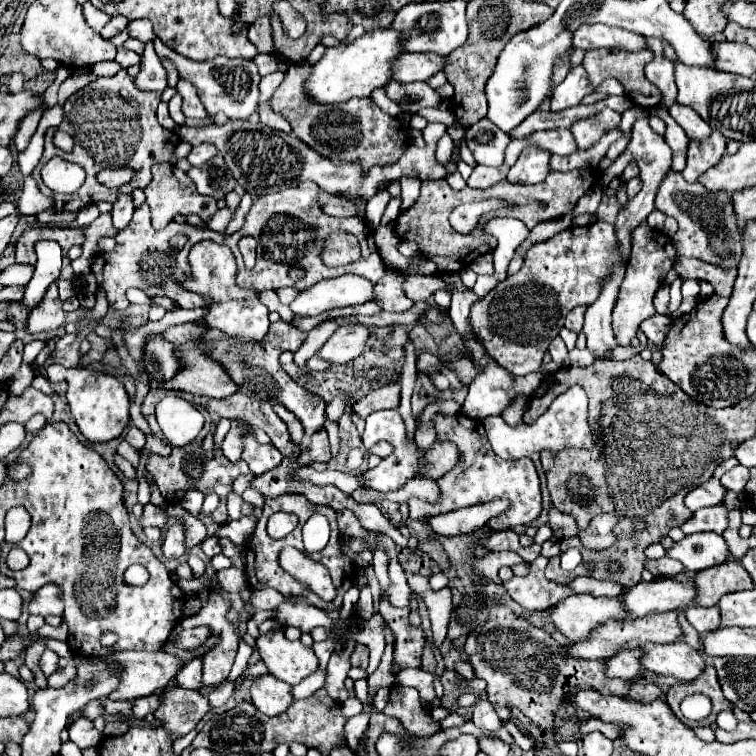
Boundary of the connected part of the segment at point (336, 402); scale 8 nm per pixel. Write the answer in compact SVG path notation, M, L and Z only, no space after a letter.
M346 395L332 399L332 403L326 407L326 419L328 419L328 421L338 423L338 419L340 419L340 415L342 415L344 407L346 407L346 401L348 401L348 397L346 397Z

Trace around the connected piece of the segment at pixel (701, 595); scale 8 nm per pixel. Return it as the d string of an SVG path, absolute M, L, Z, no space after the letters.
M728 559L724 561L724 565L716 565L712 569L704 569L696 573L694 581L698 585L696 603L704 607L716 605L726 593L746 591L754 587L752 577L736 559Z

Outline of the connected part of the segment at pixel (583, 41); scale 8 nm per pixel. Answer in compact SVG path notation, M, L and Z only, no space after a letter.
M582 25L572 33L572 45L580 49L624 49L624 51L640 51L648 49L644 37L620 29L620 27L608 27L608 25Z

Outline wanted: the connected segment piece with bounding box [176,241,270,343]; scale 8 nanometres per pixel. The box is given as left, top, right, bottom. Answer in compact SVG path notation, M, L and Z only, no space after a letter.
M200 241L190 249L188 263L192 269L190 275L176 283L186 291L202 293L210 299L210 303L204 305L206 315L202 319L208 329L218 329L228 337L240 339L242 343L260 341L268 333L268 309L264 303L260 303L259 292L254 289L242 289L236 285L238 265L226 245L218 245L214 241Z

